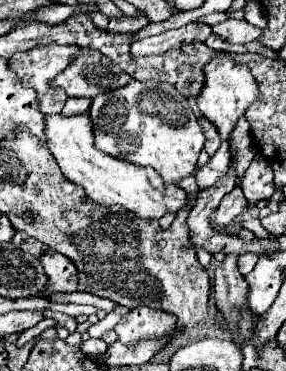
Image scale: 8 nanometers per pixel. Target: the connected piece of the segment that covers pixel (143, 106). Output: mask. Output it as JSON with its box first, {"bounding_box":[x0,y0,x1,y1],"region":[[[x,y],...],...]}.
{"bounding_box":[90,81,206,185],"region":[[[132,81],[126,87],[98,95],[90,105],[94,145],[128,163],[154,167],[166,185],[192,175],[206,137],[184,95],[168,83]]]}

